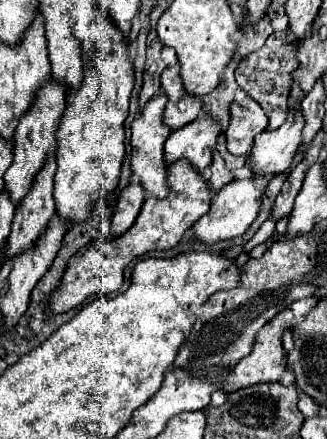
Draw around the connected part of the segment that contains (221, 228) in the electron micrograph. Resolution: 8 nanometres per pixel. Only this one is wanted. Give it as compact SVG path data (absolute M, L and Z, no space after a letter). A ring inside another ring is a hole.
M251 176L247 180L231 180L229 184L221 188L219 194L213 196L211 210L193 224L195 236L201 242L209 242L209 244L241 236L257 218L259 208L261 208L261 196L263 196L263 188L257 186L257 176Z

